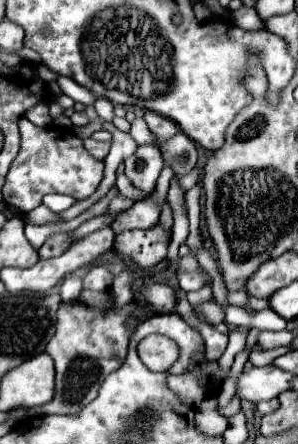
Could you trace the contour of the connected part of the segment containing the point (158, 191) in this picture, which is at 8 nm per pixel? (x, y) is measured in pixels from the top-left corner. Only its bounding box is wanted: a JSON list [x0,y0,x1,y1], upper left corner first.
[111,165,174,234]

